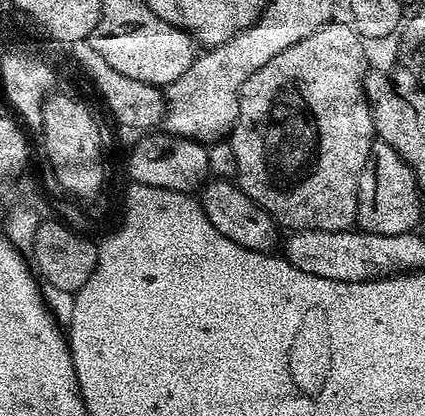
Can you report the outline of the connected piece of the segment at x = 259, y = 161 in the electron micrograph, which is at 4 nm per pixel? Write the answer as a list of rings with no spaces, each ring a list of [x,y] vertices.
[[[335,19],[330,24],[320,27],[320,31],[312,31],[308,39],[300,39],[300,43],[292,43],[288,51],[280,51],[248,83],[244,83],[240,95],[240,111],[234,124],[234,132],[228,140],[232,151],[236,151],[236,163],[238,164],[238,176],[236,183],[244,192],[259,205],[261,209],[267,209],[279,226],[287,230],[315,229],[316,231],[344,231],[351,228],[358,219],[358,180],[364,171],[366,161],[370,158],[370,148],[374,145],[376,134],[373,116],[370,114],[370,105],[366,101],[364,84],[368,74],[368,66],[365,59],[363,36],[353,24],[345,25],[341,19]]]

